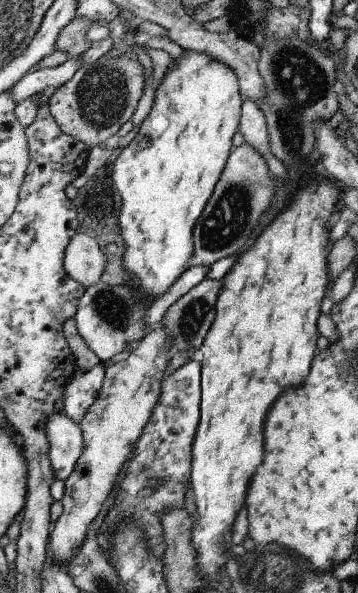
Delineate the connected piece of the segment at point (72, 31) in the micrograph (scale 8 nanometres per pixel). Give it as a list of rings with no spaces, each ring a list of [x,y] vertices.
[[[74,17],[60,29],[55,40],[55,50],[68,54],[68,59],[82,54],[92,46],[92,43],[86,39],[86,31],[94,24],[96,25],[96,21],[91,21],[86,17]]]

